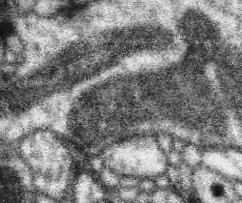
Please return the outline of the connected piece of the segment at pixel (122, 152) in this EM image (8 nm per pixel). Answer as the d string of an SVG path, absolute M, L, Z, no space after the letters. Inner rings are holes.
M134 136L104 149L101 153L104 167L122 177L158 179L169 166L167 155L154 136Z

